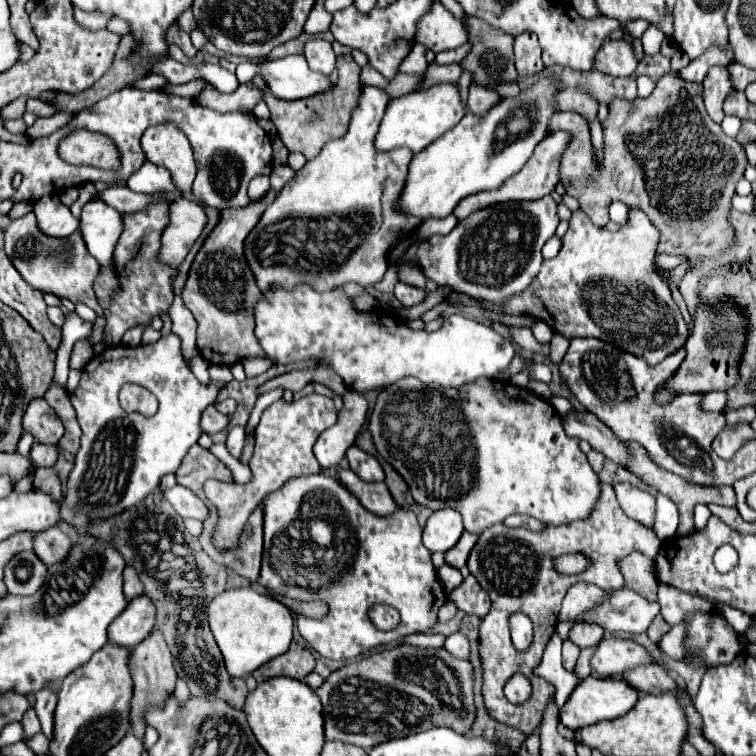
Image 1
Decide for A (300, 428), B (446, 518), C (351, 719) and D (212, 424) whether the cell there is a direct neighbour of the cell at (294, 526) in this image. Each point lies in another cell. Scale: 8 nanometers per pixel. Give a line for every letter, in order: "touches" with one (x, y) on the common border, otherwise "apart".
A: touches (286, 483)
B: touches (424, 544)
C: touches (371, 652)
D: apart

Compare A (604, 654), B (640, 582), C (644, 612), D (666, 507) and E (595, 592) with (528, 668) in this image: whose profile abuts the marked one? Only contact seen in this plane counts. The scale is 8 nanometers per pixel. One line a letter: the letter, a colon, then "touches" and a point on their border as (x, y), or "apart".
A: apart
B: touches (626, 556)
C: touches (616, 589)
D: touches (657, 535)
E: touches (574, 584)

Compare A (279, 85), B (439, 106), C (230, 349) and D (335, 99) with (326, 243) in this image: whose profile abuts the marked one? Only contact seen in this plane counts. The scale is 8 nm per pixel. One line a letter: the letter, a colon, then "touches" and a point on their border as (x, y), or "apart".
A: apart
B: touches (377, 131)
C: touches (243, 247)
D: touches (347, 129)

